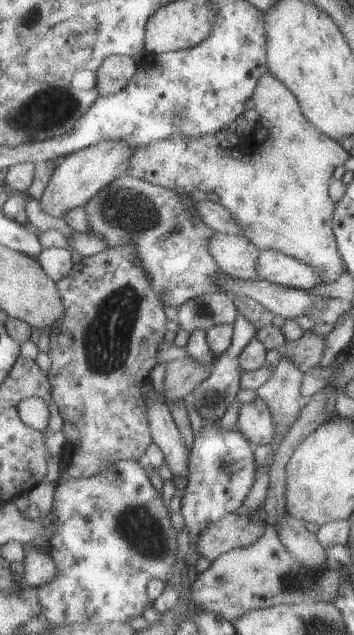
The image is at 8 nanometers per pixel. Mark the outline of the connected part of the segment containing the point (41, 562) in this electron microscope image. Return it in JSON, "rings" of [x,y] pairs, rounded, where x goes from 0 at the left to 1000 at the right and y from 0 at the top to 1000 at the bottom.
{"rings":[[[71,857],[71,868],[82,868],[82,874],[71,877],[68,883],[65,912],[71,912],[73,923],[113,926],[133,918],[150,918],[167,906],[167,890],[144,869],[127,871],[88,857]]]}

